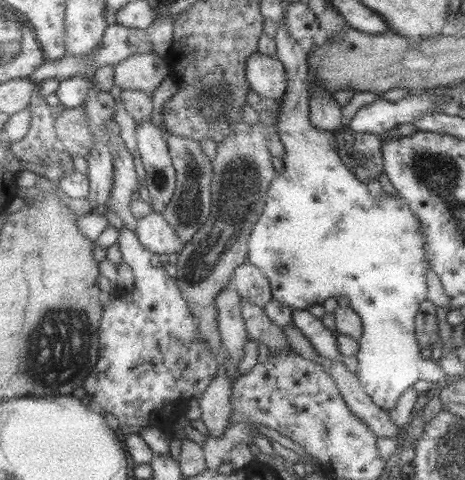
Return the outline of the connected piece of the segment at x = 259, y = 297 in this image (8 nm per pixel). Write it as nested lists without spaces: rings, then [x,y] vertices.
[[[250,260],[244,265],[237,266],[233,285],[243,299],[257,306],[265,307],[274,299],[269,277]]]

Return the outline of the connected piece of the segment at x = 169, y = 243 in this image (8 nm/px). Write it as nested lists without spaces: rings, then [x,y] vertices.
[[[155,210],[139,219],[136,233],[141,242],[157,254],[181,254],[185,248],[185,242],[177,234],[176,228],[171,226],[164,213]]]

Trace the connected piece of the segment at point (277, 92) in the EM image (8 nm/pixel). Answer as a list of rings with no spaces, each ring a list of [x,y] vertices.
[[[259,50],[249,59],[248,80],[253,91],[266,100],[269,108],[281,105],[289,87],[283,62],[278,57],[263,54]]]

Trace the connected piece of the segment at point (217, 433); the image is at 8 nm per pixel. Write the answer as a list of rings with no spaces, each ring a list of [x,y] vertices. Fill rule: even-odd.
[[[225,366],[213,378],[209,389],[200,396],[201,419],[206,425],[209,435],[220,438],[227,431],[233,417],[233,394],[231,378]]]

